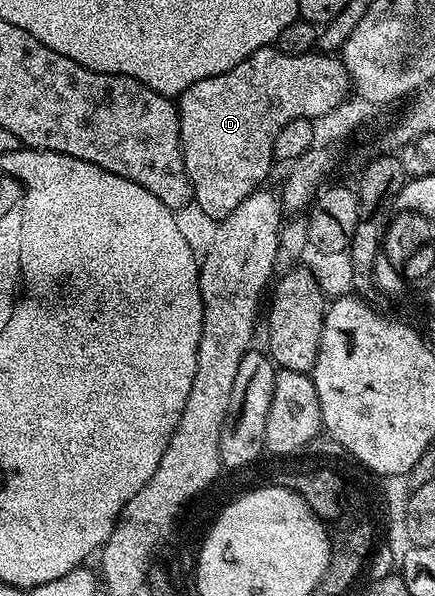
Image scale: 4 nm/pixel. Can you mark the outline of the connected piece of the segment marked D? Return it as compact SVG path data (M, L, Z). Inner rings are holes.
M265 46L260 48L260 52L252 52L252 56L248 56L248 60L236 64L236 68L232 68L220 76L208 76L208 80L200 80L196 84L192 84L192 88L188 88L183 94L178 95L176 105L178 119L180 120L180 140L182 141L184 164L190 177L190 183L194 185L193 205L200 207L208 216L219 220L228 217L232 212L236 212L236 208L240 208L240 204L244 204L246 197L265 183L262 181L269 176L270 165L275 165L274 141L276 140L276 135L280 132L280 128L284 128L284 124L288 124L288 120L296 120L297 118L313 120L324 116L325 113L331 112L337 105L345 101L351 90L350 74L346 71L346 66L341 57L335 56L330 52L311 52L300 56L288 56L274 46Z

